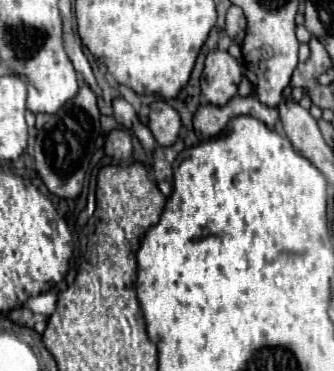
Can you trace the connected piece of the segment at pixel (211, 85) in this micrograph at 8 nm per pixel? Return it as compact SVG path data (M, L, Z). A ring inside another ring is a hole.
M214 50L206 56L202 72L202 94L206 102L214 106L224 106L230 98L238 94L238 84L242 78L242 68L236 58L228 52Z

